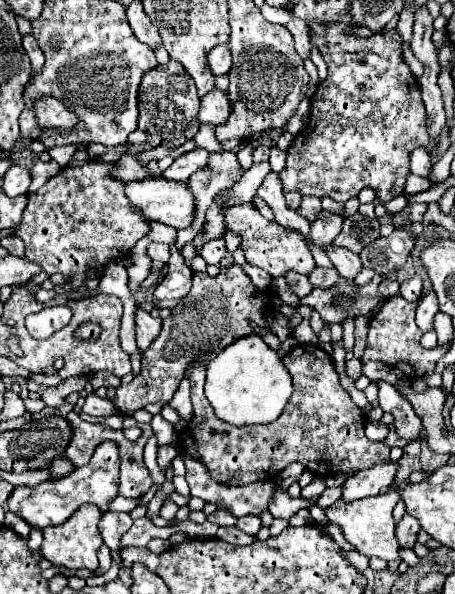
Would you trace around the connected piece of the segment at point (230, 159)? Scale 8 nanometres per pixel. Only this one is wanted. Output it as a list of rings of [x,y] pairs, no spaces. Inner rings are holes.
[[[232,152],[210,153],[210,160],[204,168],[194,172],[188,179],[188,190],[194,196],[194,222],[188,228],[178,230],[178,251],[182,253],[183,246],[194,240],[206,222],[206,210],[214,202],[216,194],[234,186],[244,174],[242,166],[238,166],[236,154]]]

